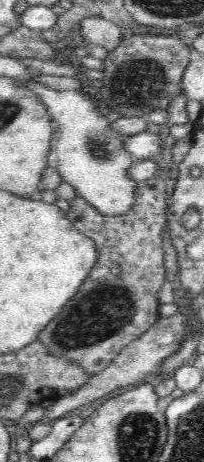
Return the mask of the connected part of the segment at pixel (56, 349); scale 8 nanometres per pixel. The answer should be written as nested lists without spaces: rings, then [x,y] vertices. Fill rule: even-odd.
[[[159,175],[138,183],[135,206],[122,215],[101,214],[79,196],[68,203],[66,217],[75,229],[95,242],[98,262],[94,264],[91,276],[87,276],[87,284],[79,288],[79,292],[71,298],[71,304],[67,304],[67,308],[63,308],[63,312],[55,316],[51,324],[47,324],[43,336],[39,336],[39,340],[43,340],[43,344],[54,356],[66,358],[84,370],[89,369],[90,374],[96,375],[107,368],[131,341],[143,336],[143,333],[155,324],[159,318],[159,288],[165,280],[162,242],[163,233],[168,226],[168,219],[165,217],[165,208],[168,206],[167,184]]]

